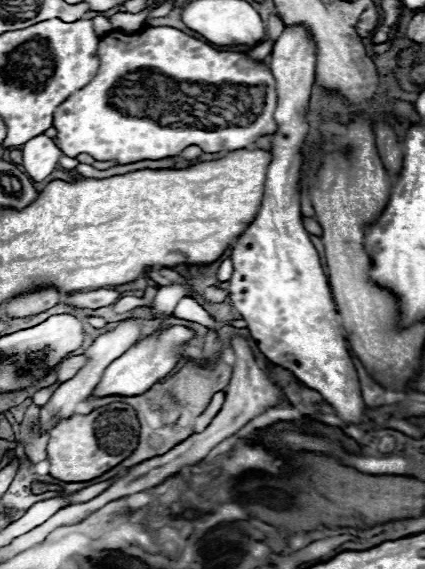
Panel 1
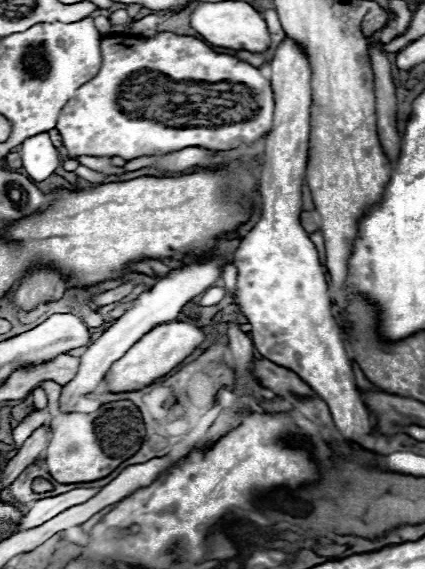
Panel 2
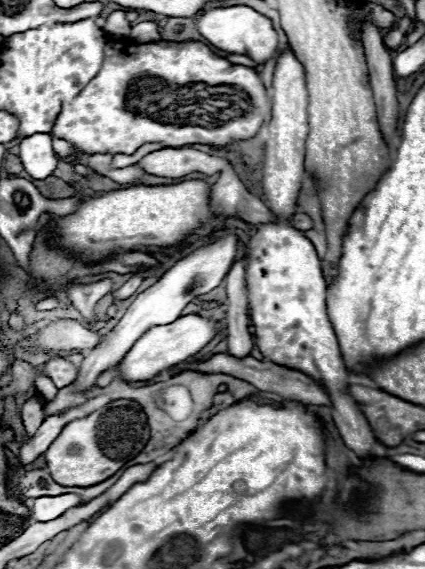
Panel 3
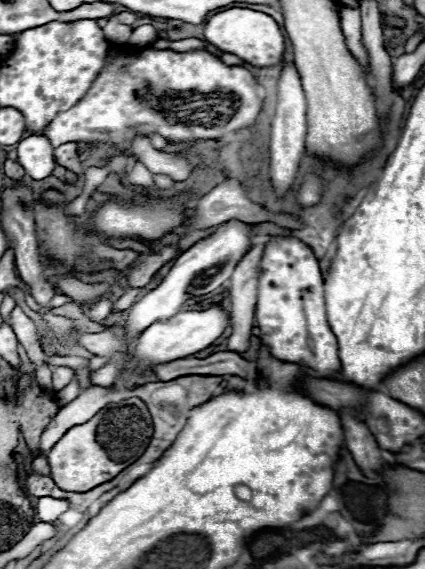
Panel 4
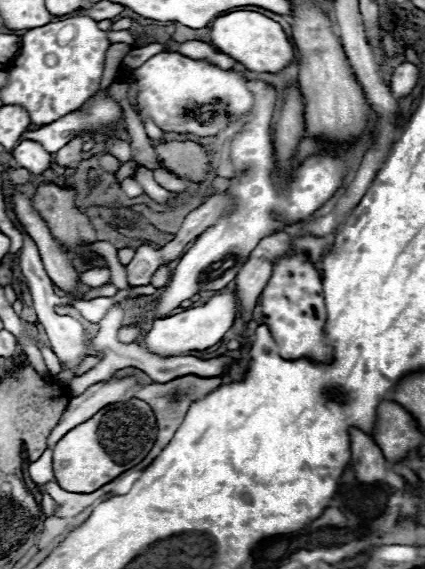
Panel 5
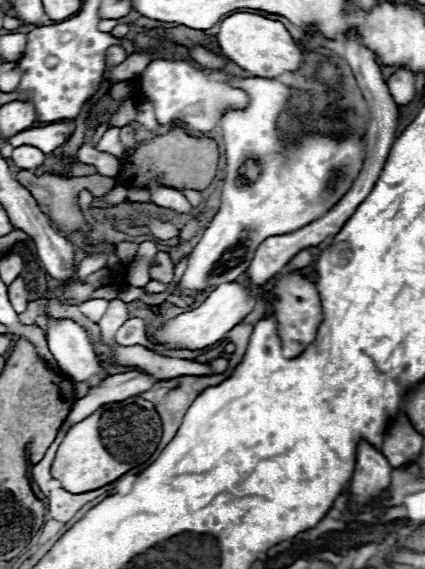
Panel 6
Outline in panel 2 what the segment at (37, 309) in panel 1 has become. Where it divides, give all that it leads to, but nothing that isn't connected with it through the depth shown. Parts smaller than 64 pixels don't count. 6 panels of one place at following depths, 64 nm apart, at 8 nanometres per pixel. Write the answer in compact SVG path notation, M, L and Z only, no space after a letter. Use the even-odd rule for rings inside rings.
M32 270L14 294L14 308L18 310L34 310L40 304L60 300L66 290L66 282L56 270Z

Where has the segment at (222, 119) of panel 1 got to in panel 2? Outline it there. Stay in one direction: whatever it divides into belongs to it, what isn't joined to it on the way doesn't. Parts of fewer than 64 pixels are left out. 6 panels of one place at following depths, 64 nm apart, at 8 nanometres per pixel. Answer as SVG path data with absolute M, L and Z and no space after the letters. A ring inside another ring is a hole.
M156 32L154 36L108 36L102 40L100 44L102 50L102 68L100 72L86 82L84 86L80 86L80 90L76 92L76 96L72 100L66 102L66 106L60 110L58 114L58 122L56 128L62 136L62 144L68 152L70 158L78 158L78 156L98 156L98 158L112 158L112 156L120 156L124 160L134 160L134 158L142 158L142 156L154 156L154 154L168 154L168 152L176 152L188 146L202 146L206 150L218 152L218 150L232 150L238 148L240 144L250 144L254 140L258 140L260 136L268 134L272 130L272 112L274 112L274 94L272 94L272 86L270 80L264 78L264 72L248 62L238 60L236 56L230 54L218 54L214 52L206 42L192 38L192 36L180 36L174 32Z

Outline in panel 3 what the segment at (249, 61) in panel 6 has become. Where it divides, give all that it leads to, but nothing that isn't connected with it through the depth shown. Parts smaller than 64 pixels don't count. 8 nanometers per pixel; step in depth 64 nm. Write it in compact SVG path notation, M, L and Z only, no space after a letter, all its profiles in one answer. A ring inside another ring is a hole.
M220 6L220 8L204 8L198 18L196 26L200 34L216 48L226 50L230 54L246 54L258 64L264 64L278 52L278 34L272 28L270 20L250 6Z

